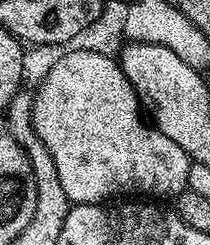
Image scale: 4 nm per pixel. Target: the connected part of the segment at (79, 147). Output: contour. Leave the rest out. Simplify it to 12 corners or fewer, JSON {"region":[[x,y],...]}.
{"region":[[65,51],[32,124],[72,204],[175,198],[193,161],[111,56]]}

